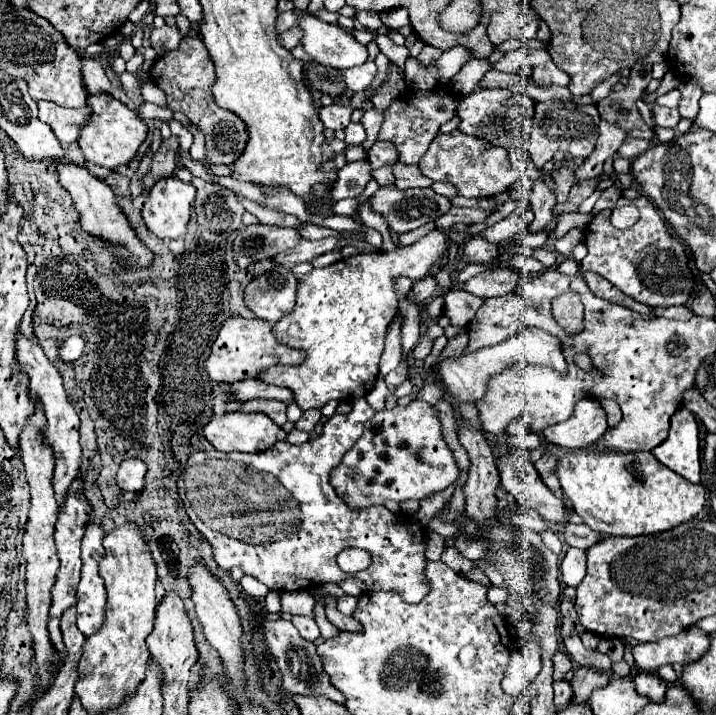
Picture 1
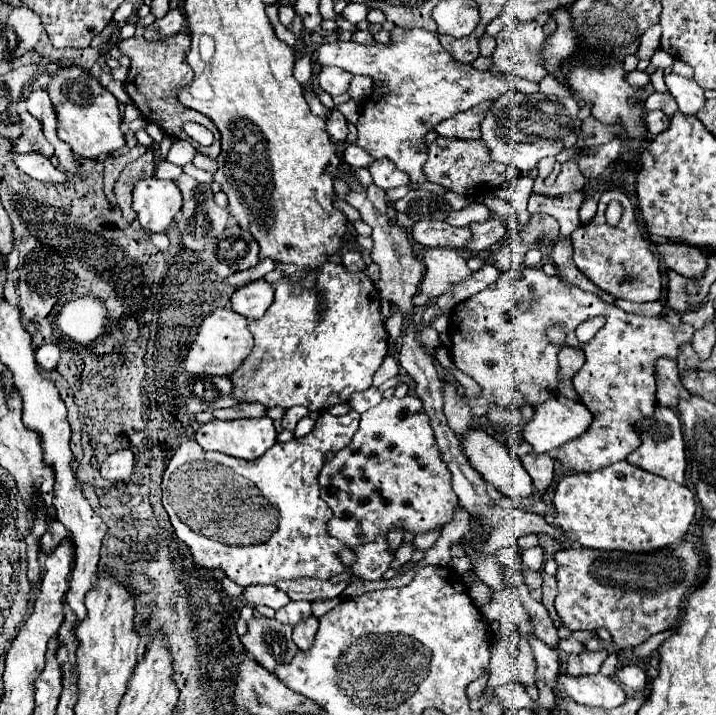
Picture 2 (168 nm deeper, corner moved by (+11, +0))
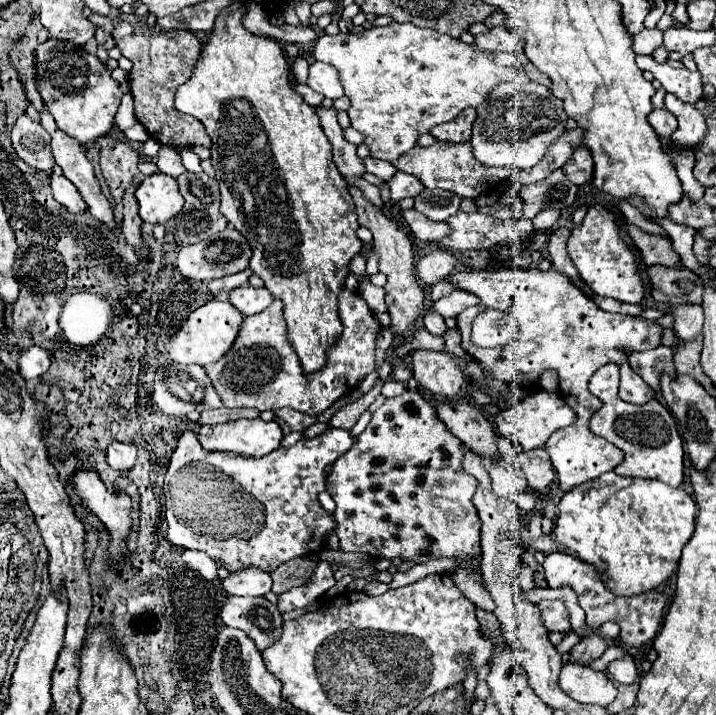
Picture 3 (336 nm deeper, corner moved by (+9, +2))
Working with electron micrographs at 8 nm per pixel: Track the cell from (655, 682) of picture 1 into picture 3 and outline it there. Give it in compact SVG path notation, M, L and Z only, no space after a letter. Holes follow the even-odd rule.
M632 657L618 659L608 665L608 673L618 681L618 683L634 683L638 679L638 669L636 661Z

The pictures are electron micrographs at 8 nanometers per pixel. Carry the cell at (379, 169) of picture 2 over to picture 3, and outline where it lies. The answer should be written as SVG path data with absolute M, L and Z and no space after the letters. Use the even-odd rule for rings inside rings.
M396 171L396 175L392 179L388 179L388 187L390 187L392 201L400 201L404 197L414 197L424 189L422 183L414 175L404 173L404 171Z

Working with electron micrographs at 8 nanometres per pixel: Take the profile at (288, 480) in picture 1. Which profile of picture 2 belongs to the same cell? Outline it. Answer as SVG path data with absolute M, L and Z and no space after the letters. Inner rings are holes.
M324 411L316 419L316 427L312 429L312 433L302 439L292 439L288 443L276 443L256 461L236 459L218 451L204 451L194 439L184 441L176 449L162 477L162 505L170 517L176 539L190 549L196 563L204 565L206 569L220 567L228 579L242 587L256 583L270 585L278 579L298 577L330 579L344 571L366 581L382 579L394 559L394 555L388 551L386 537L380 535L374 543L354 549L358 555L356 565L344 567L342 561L336 557L336 553L344 547L334 537L330 537L326 529L328 521L332 519L332 511L320 499L318 475L324 467L324 453L344 449L352 441L358 429L358 421L360 415L356 411L350 411L342 417L334 417Z

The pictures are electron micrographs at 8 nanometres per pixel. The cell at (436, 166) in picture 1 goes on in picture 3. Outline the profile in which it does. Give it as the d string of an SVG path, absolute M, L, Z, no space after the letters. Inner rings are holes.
M436 141L430 147L414 147L414 151L402 155L402 159L398 159L398 163L394 163L394 165L396 165L396 169L418 177L426 189L438 187L438 189L446 189L446 191L452 191L452 193L456 193L460 197L468 197L468 199L488 193L496 183L508 179L514 173L512 167L482 165L474 157L470 143L446 143L446 141Z

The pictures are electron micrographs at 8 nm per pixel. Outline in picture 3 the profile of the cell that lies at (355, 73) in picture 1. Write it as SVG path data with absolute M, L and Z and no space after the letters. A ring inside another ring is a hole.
M314 61L310 65L310 77L308 77L308 85L322 93L324 97L328 99L338 99L344 95L344 89L342 89L342 83L340 83L340 77L338 77L338 71L328 65L328 63L320 63L320 61Z

